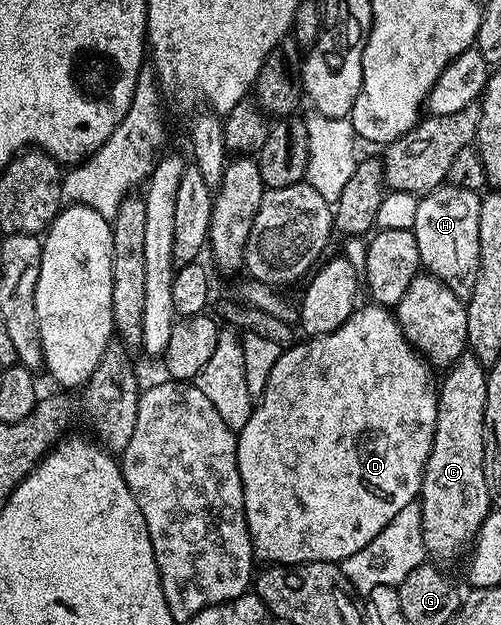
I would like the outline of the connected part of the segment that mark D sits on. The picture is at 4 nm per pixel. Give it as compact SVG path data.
M368 302L365 308L357 307L348 318L332 333L304 338L301 344L293 343L280 352L281 356L272 364L268 377L264 380L264 393L259 393L258 403L250 414L250 422L236 437L236 457L238 474L242 478L244 513L246 526L250 530L252 550L257 561L269 564L309 564L310 562L330 562L335 564L350 554L358 554L366 542L370 542L400 513L410 506L420 495L424 467L430 450L434 446L434 430L438 418L437 385L432 384L433 369L427 360L412 347L400 329L400 323L387 307Z

